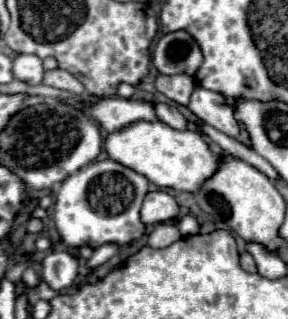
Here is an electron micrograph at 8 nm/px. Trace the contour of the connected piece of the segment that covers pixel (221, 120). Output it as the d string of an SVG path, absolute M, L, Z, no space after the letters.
M196 87L194 93L192 93L188 109L200 121L204 121L204 123L212 125L214 129L218 129L218 131L222 131L222 133L226 133L230 137L236 137L238 141L250 145L246 129L234 119L232 107L228 105L228 101L220 93L208 91L204 87Z

